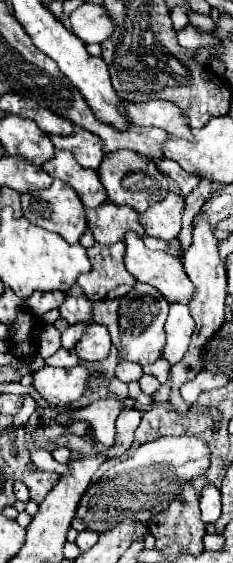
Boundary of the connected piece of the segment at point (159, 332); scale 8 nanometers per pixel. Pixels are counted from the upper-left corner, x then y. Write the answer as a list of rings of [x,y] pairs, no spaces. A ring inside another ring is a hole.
[[[147,289],[145,293],[131,293],[129,297],[125,295],[123,301],[121,301],[121,307],[119,307],[119,325],[121,325],[121,343],[123,343],[123,351],[127,355],[129,361],[133,363],[139,363],[139,365],[147,365],[155,359],[161,357],[163,353],[163,347],[165,347],[165,319],[167,319],[167,311],[169,311],[169,301],[163,297],[163,295],[147,295]]]

